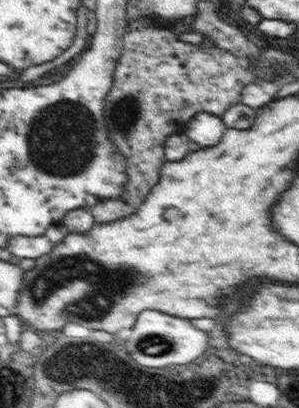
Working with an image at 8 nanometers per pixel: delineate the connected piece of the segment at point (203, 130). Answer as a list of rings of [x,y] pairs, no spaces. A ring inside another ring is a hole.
[[[199,112],[187,121],[183,133],[198,146],[209,147],[219,144],[225,129],[227,128],[220,116],[210,112]]]

